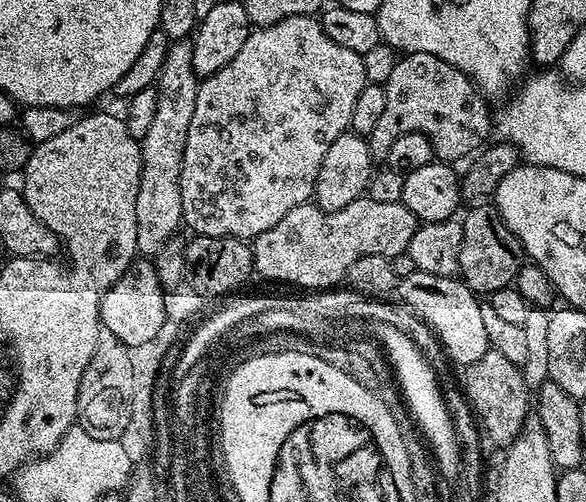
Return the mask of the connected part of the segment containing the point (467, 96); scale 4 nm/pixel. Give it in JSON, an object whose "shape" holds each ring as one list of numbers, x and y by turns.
{"shape":[[410,52,402,55,384,86,387,107,367,138,374,161,384,162,395,138,408,132,430,136,435,142,436,159,441,162,457,162,468,152,476,153,490,139,495,120,491,112,489,116,486,97,468,76,435,54]]}

